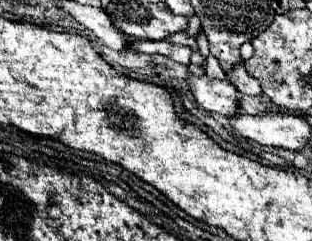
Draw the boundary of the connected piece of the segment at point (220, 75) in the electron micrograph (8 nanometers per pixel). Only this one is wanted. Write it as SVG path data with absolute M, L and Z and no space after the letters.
M209 55L206 59L206 62L207 76L210 78L225 79L225 74L220 66L220 63L213 55Z

